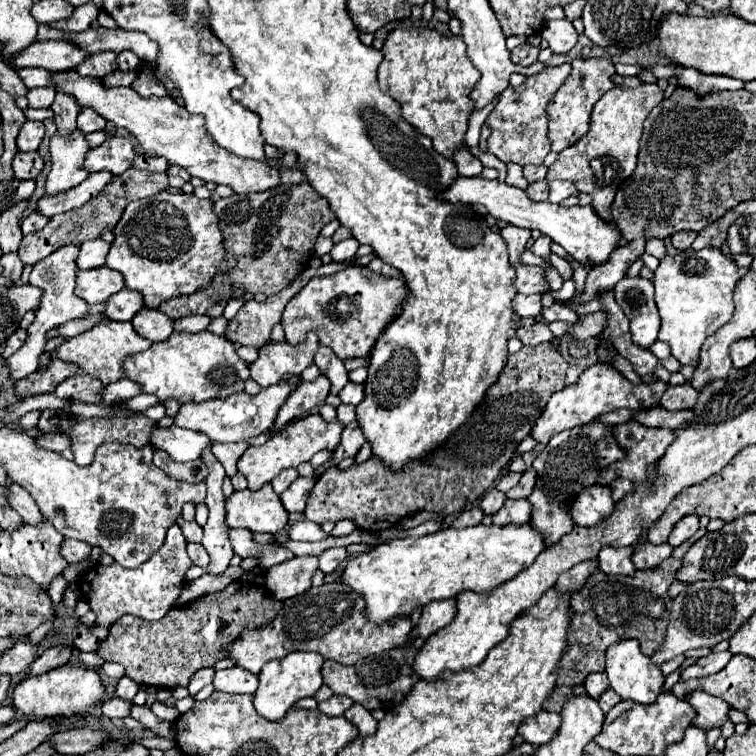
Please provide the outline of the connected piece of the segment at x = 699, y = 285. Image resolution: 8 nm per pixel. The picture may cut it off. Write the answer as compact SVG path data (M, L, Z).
M688 248L676 256L666 254L660 260L652 280L656 288L656 306L662 318L658 340L670 346L672 356L680 364L692 364L698 358L704 340L732 318L732 292L746 272L746 268L728 260L720 248L704 248L700 252Z

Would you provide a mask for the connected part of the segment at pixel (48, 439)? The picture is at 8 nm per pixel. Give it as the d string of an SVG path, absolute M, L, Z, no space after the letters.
M50 432L50 434L42 434L36 438L40 442L40 446L48 448L48 450L54 450L54 452L64 452L66 448L70 448L70 438L68 434L62 434L62 432Z

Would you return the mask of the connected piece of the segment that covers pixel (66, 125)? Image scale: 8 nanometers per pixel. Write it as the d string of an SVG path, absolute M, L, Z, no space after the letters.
M56 92L52 110L54 110L54 122L58 126L58 134L70 136L76 130L76 116L80 112L80 106L76 106L76 100L64 92Z

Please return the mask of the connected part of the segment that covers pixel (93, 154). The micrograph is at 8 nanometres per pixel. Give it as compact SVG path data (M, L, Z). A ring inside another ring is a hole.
M112 136L104 140L98 148L92 148L84 156L84 168L88 172L98 172L98 170L108 170L114 176L122 174L132 166L134 160L134 150L132 142L128 138L118 138Z

